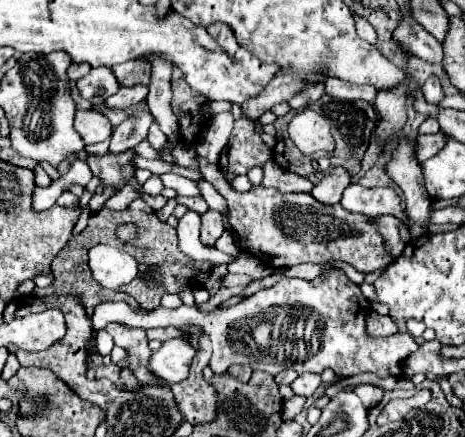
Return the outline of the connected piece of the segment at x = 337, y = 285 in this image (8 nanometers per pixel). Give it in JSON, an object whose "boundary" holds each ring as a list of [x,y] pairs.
{"boundary":[[[333,270],[329,274],[317,276],[315,280],[307,282],[303,278],[285,278],[277,282],[271,288],[265,288],[245,300],[241,300],[235,306],[215,310],[211,314],[199,312],[195,306],[179,306],[177,310],[169,308],[131,308],[125,302],[101,302],[95,306],[93,312],[93,328],[103,330],[109,322],[123,322],[137,328],[165,328],[165,326],[179,326],[179,324],[197,324],[201,326],[209,336],[213,344],[213,356],[209,366],[213,370],[227,370],[231,364],[245,364],[253,370],[263,370],[269,374],[279,374],[285,368],[295,370],[297,374],[303,372],[323,372],[325,368],[333,368],[337,374],[343,376],[355,376],[361,372],[373,372],[377,376],[399,376],[401,374],[401,362],[419,350],[419,344],[413,340],[411,334],[401,336],[387,336],[387,338],[371,338],[365,332],[365,316],[369,310],[369,300],[361,294],[359,286],[353,284],[345,272]]]}

